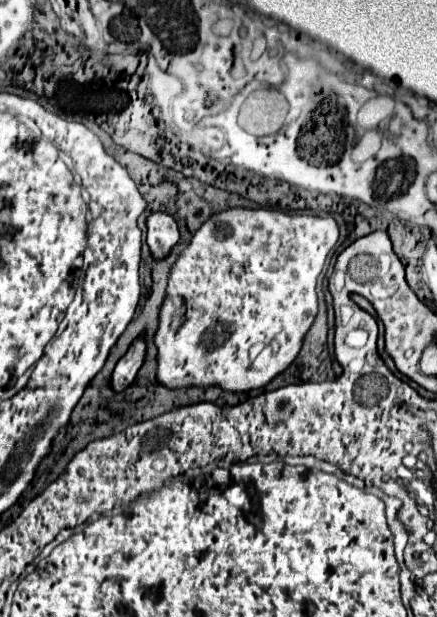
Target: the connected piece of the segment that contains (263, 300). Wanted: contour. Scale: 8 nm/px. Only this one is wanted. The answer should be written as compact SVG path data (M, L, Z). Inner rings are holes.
M259 207L259 210L247 210L247 208L231 208L219 214L213 214L193 236L191 244L183 250L183 254L179 256L179 260L175 262L171 276L169 276L169 286L167 286L167 296L165 296L165 304L161 310L161 322L159 322L159 330L155 336L155 344L157 344L157 382L169 386L169 388L181 388L181 386L211 386L217 384L229 392L247 392L253 388L261 388L265 386L271 378L275 378L277 374L281 374L299 354L301 350L301 342L303 336L307 334L307 330L313 324L313 318L317 314L317 292L315 292L315 282L317 276L323 270L325 258L331 252L331 248L337 244L339 238L339 228L333 220L331 214L323 216L315 216L315 214L307 215L307 213L283 212L277 208ZM181 310L183 312L183 324L175 330L175 326L171 326L175 312Z

